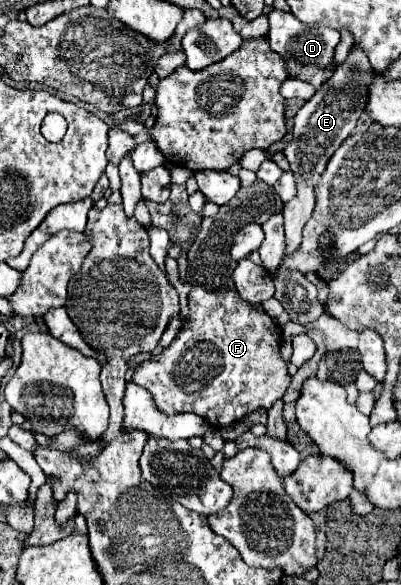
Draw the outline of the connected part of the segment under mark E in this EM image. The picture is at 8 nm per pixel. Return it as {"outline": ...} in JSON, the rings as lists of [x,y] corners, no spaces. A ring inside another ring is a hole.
{"outline":[[[353,46],[347,62],[337,66],[335,74],[327,82],[323,82],[323,86],[317,90],[317,94],[309,102],[305,102],[305,106],[299,108],[299,112],[295,116],[293,140],[283,150],[283,154],[291,162],[291,170],[297,176],[297,196],[293,200],[289,200],[283,208],[285,236],[287,236],[285,250],[297,250],[301,244],[301,230],[303,230],[305,222],[311,218],[311,212],[315,206],[313,186],[319,182],[319,176],[325,170],[325,164],[329,162],[331,154],[351,134],[357,118],[363,112],[363,104],[367,98],[367,84],[371,84],[371,70],[373,68],[371,68],[365,52],[359,52],[359,48]]]}

